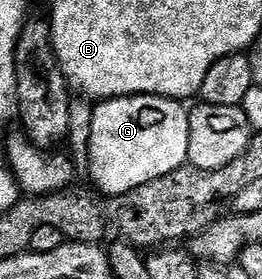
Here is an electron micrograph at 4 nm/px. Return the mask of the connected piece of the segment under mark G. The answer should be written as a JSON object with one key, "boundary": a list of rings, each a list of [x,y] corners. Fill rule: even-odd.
{"boundary":[[[131,94],[127,98],[109,98],[100,101],[93,112],[93,132],[89,140],[89,164],[91,165],[89,178],[90,181],[95,181],[93,183],[94,189],[103,196],[106,196],[106,194],[122,196],[130,194],[133,188],[141,188],[145,184],[149,184],[149,180],[157,180],[161,176],[181,168],[187,162],[187,153],[189,152],[189,110],[188,107],[183,106],[186,105],[182,101],[173,98],[162,98],[156,94]]]}

